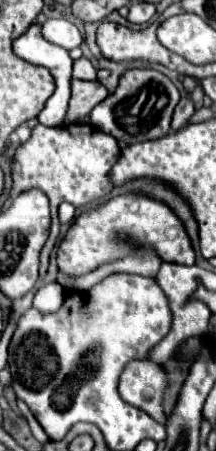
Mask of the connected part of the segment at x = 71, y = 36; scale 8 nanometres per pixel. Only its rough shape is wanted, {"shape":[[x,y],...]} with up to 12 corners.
{"shape":[[39,18],[41,34],[71,50],[83,42],[65,18]]}

